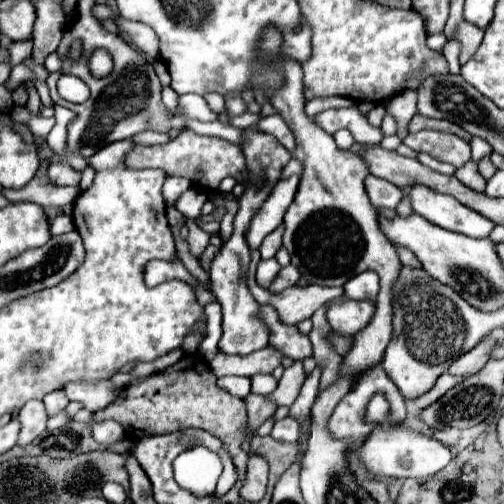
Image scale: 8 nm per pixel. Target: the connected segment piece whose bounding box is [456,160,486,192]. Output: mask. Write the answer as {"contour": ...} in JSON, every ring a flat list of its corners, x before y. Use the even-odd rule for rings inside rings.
{"contour":[[470,160,468,164,464,164,462,168,456,170,456,178,458,178,464,186,472,188,474,192,484,192,484,188,486,188,486,180,480,176,480,172,476,170,476,164,474,164,472,160]]}

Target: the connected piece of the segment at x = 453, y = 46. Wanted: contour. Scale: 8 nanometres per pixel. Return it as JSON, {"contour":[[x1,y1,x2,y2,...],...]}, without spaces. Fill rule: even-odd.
{"contour":[[450,42,446,48,444,48,444,56,450,64,450,74,458,74,460,70,460,64,458,64,458,52,460,52,460,46,456,42]]}

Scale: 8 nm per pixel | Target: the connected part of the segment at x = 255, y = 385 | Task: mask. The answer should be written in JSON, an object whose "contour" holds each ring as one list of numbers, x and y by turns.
{"contour":[[258,374,252,378,252,392,254,394,270,394,276,388,276,380,272,378,272,374]]}

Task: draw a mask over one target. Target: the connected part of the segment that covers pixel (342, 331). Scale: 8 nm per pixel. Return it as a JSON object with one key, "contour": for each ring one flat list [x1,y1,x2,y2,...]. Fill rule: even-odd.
{"contour":[[346,300,330,306,328,322,332,330,344,338,352,338,360,330,364,330,376,312,376,304,370,300]]}

